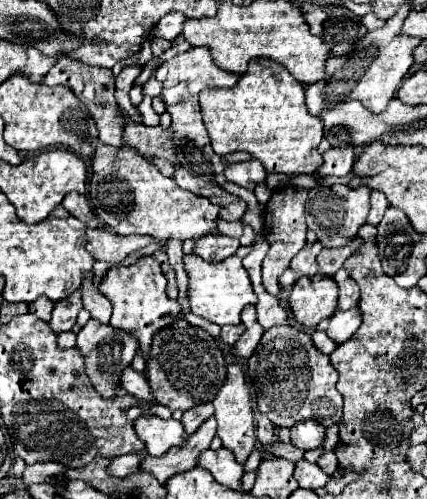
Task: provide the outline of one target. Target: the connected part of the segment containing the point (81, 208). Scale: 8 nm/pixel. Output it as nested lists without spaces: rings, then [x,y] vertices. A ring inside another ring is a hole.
[[[71,192],[69,196],[65,196],[65,200],[61,204],[65,206],[65,210],[69,214],[73,214],[79,220],[83,220],[89,228],[97,228],[97,216],[89,208],[86,195],[79,194],[79,192]]]

